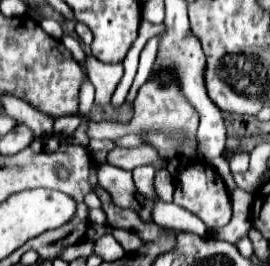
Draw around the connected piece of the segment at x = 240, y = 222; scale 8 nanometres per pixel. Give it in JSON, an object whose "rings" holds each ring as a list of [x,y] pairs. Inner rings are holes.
{"rings":[[[235,188],[231,194],[233,200],[233,218],[227,226],[223,226],[221,230],[215,232],[217,238],[237,244],[241,238],[245,238],[251,230],[251,204],[253,204],[253,196],[241,188]]]}

